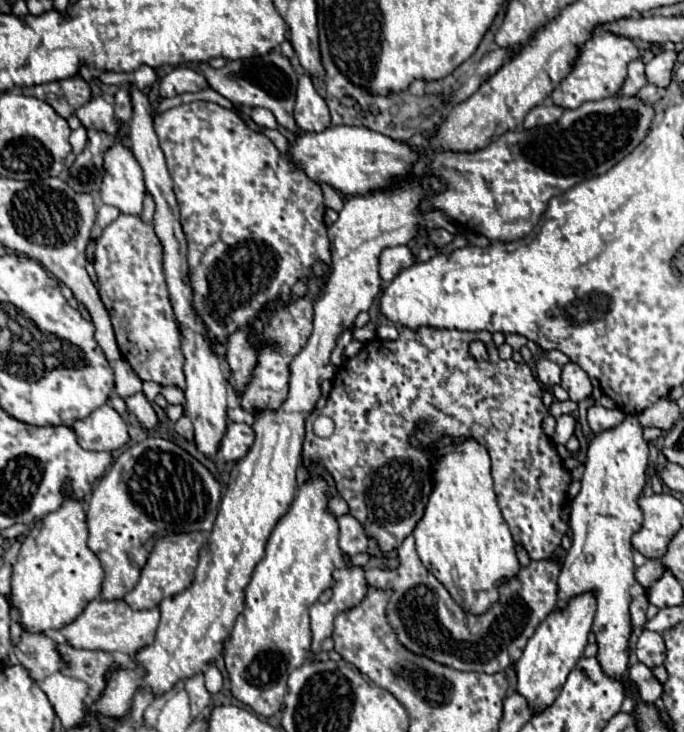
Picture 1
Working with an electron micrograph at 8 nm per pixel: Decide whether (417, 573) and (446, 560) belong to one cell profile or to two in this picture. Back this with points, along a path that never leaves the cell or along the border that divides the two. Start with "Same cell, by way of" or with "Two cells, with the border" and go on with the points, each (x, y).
Two cells, with the border (412, 535), (415, 538), (416, 551), (423, 566), (445, 586), (453, 600), (466, 612)

